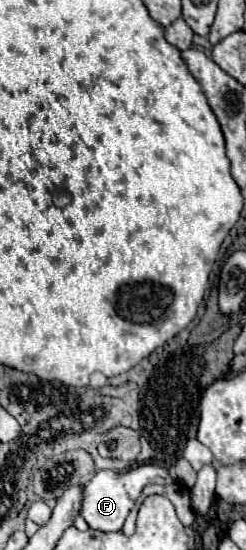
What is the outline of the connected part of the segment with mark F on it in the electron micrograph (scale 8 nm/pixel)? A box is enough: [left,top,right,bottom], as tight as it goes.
[82,464,172,532]

